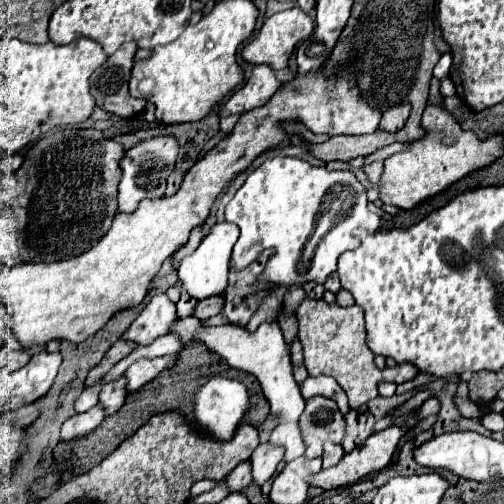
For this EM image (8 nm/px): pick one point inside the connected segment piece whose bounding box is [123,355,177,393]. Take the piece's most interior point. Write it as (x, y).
(142, 371)

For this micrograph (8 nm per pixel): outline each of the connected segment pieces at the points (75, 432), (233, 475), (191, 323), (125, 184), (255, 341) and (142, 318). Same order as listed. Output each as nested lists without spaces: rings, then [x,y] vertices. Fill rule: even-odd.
[[[99,405],[91,407],[85,413],[77,413],[77,415],[69,417],[63,423],[63,427],[61,427],[61,439],[63,441],[73,441],[73,439],[87,437],[103,419],[105,419],[105,415],[103,415],[103,409]]]
[[[249,461],[239,463],[239,467],[235,467],[235,471],[231,471],[225,479],[225,485],[229,487],[229,493],[239,493],[249,483],[251,483],[251,463]]]
[[[185,317],[185,319],[179,319],[179,323],[175,323],[175,333],[181,333],[183,343],[189,343],[201,327],[203,323],[197,317]]]
[[[153,137],[147,141],[141,141],[133,149],[125,151],[121,159],[123,177],[119,181],[119,211],[121,213],[133,213],[143,199],[157,199],[165,193],[165,181],[173,173],[173,165],[177,159],[177,141],[173,137]]]
[[[263,323],[253,333],[249,333],[247,329],[243,329],[239,325],[205,327],[203,331],[199,331],[199,335],[195,339],[205,343],[211,351],[219,353],[231,367],[253,373],[259,379],[263,395],[271,405],[271,419],[275,421],[275,429],[271,431],[269,443],[285,449],[283,463],[289,463],[291,459],[305,455],[307,447],[305,447],[305,443],[301,439],[301,431],[299,431],[299,417],[305,409],[305,401],[299,391],[299,385],[293,379],[293,365],[291,365],[291,357],[289,357],[289,347],[283,341],[279,323]]]
[[[165,293],[155,295],[139,313],[139,317],[131,323],[131,327],[125,331],[123,339],[131,339],[139,345],[149,345],[157,337],[167,335],[175,321],[175,303]]]

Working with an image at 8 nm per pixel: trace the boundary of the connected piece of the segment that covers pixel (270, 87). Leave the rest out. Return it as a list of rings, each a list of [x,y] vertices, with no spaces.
[[[255,65],[251,77],[229,97],[221,109],[223,115],[247,113],[271,99],[271,95],[281,87],[281,81],[275,77],[275,69],[269,65]]]

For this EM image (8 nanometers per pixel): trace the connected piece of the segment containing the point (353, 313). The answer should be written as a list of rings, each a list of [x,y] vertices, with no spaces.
[[[305,299],[297,309],[297,323],[299,323],[299,341],[303,345],[303,357],[305,357],[305,369],[311,377],[329,375],[337,379],[341,389],[349,397],[351,409],[359,409],[361,405],[375,399],[377,385],[383,381],[393,383],[405,383],[417,377],[417,367],[411,367],[407,363],[397,365],[393,369],[385,367],[383,371],[375,367],[373,353],[365,343],[365,321],[363,321],[363,309],[359,305],[353,307],[341,307],[337,303],[329,305],[323,299]]]

